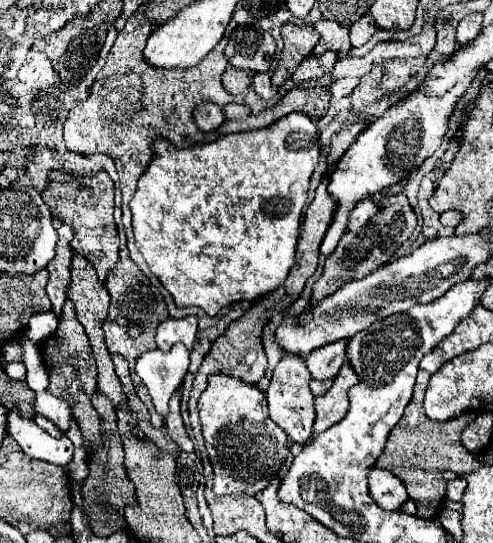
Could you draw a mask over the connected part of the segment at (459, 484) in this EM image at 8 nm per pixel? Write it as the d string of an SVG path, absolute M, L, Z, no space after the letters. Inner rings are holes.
M463 478L451 480L451 482L447 484L447 498L449 498L449 500L461 500L461 496L463 496L463 492L465 492L465 486L467 486L467 482L465 482Z

